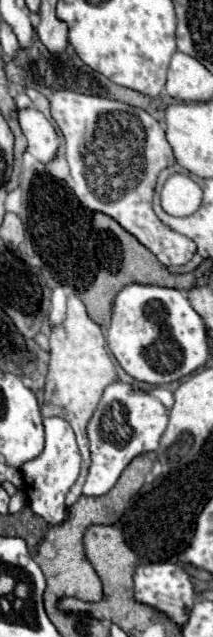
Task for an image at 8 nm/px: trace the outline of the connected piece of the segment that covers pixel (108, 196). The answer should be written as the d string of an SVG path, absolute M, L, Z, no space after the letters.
M57 91L51 97L51 115L65 137L77 199L87 209L113 217L163 265L185 265L197 251L195 241L163 225L153 211L157 175L175 163L159 121L143 109L75 91Z

